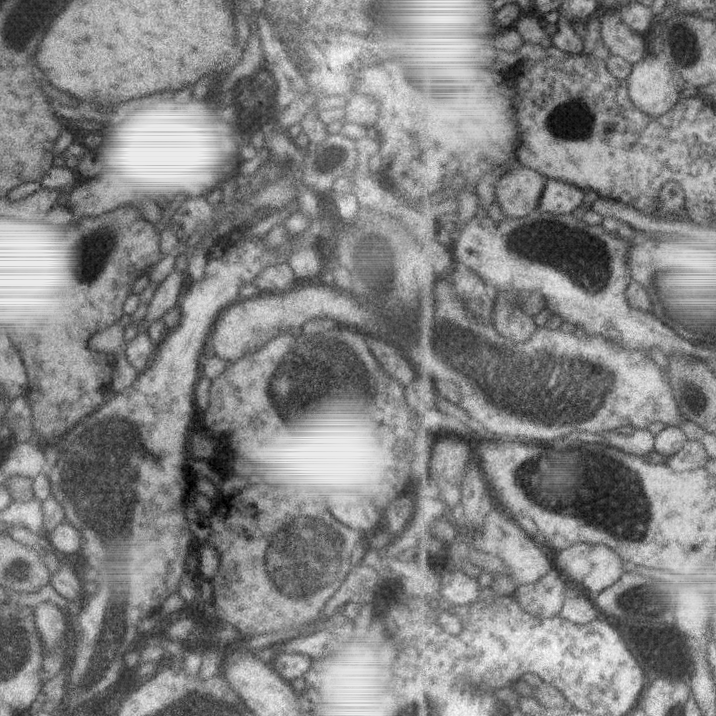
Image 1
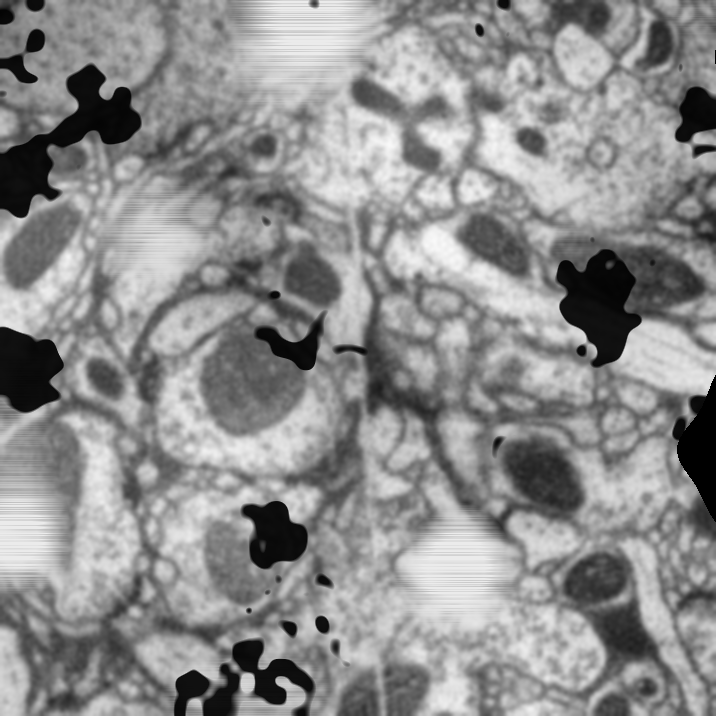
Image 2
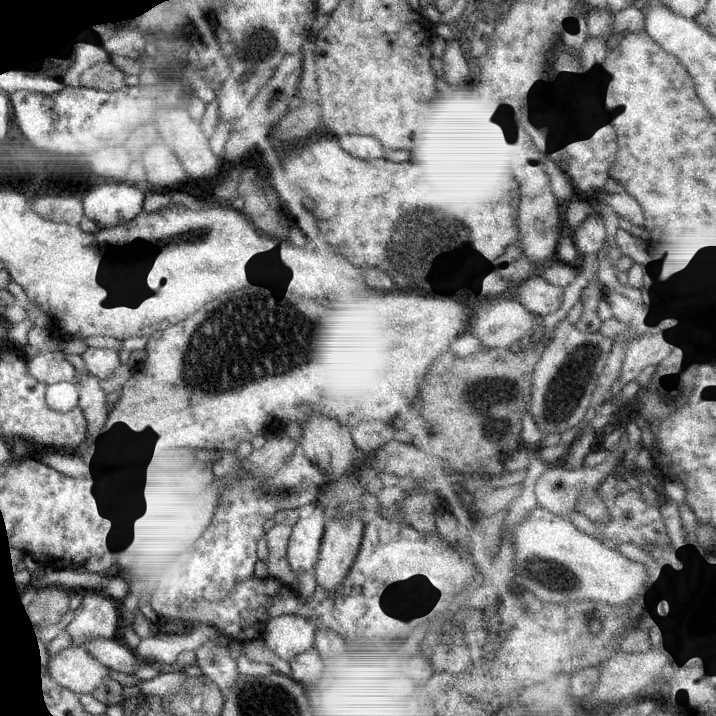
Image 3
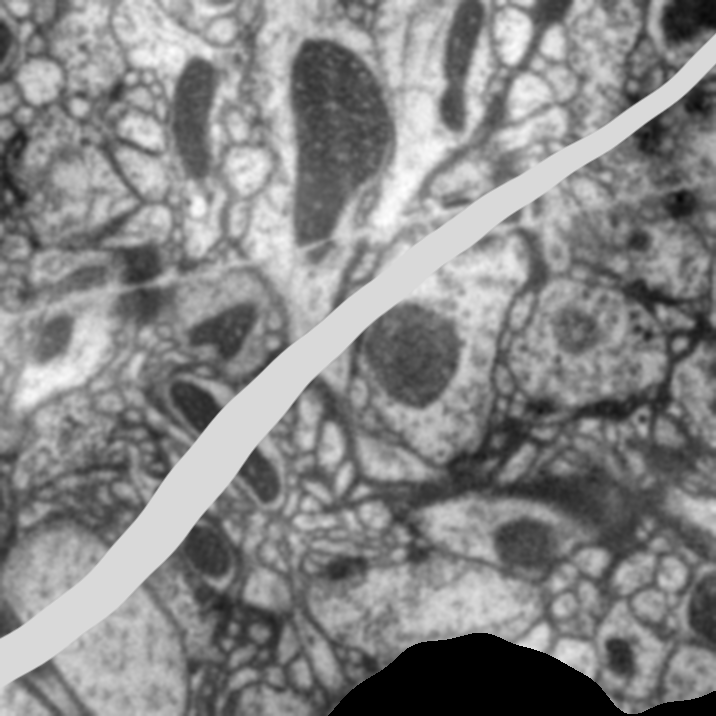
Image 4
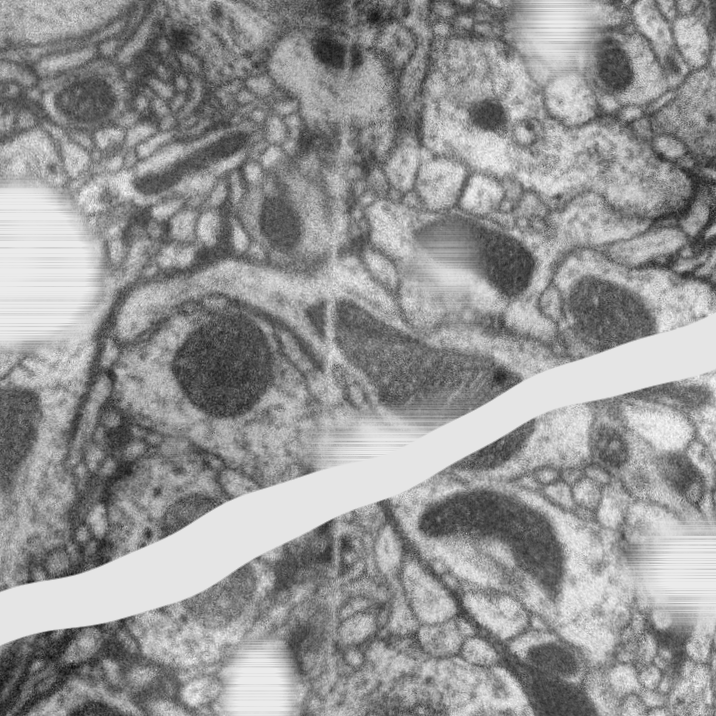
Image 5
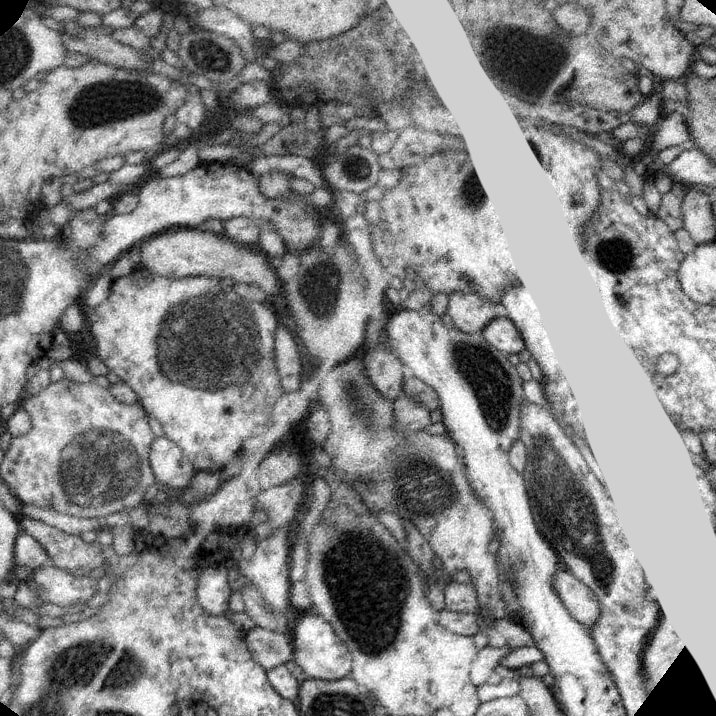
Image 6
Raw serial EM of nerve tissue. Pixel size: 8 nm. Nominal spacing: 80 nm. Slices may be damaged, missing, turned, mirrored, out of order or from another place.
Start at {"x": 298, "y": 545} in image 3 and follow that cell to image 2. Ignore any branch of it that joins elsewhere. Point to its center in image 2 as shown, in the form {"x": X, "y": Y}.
{"x": 476, "y": 187}

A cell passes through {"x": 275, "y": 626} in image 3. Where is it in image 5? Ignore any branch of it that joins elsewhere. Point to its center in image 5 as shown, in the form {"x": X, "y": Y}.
{"x": 572, "y": 100}

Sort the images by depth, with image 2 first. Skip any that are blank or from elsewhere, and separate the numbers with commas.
2, 6, 1, 5, 4, 3

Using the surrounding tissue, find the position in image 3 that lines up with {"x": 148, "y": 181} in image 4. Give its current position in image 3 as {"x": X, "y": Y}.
{"x": 352, "y": 518}

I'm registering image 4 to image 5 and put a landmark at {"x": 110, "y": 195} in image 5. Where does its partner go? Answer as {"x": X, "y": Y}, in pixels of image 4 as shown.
{"x": 285, "y": 519}

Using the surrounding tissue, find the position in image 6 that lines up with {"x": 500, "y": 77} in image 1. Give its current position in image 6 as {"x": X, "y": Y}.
{"x": 580, "y": 179}

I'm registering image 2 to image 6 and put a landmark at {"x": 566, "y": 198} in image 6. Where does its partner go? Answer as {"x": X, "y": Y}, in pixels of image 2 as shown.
{"x": 418, "y": 88}

